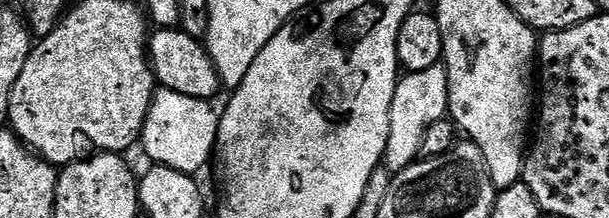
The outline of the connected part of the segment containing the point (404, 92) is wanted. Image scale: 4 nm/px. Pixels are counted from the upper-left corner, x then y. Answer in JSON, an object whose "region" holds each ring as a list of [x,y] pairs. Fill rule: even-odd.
{"region":[[[440,64],[433,68],[425,68],[425,72],[404,73],[393,92],[393,104],[389,108],[389,140],[385,144],[382,165],[392,176],[409,168],[421,155],[421,140],[425,132],[429,132],[429,124],[444,121],[449,114],[449,84],[447,68]]]}

